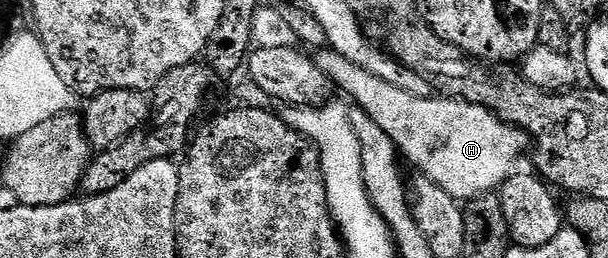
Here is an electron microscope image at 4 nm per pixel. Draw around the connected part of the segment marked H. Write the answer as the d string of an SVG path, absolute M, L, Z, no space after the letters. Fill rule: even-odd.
M322 49L316 52L317 63L329 76L334 88L346 91L353 103L370 115L387 136L391 137L398 152L405 155L418 167L420 174L441 186L458 201L475 199L479 195L496 192L501 184L514 174L517 158L525 151L527 136L519 128L504 123L499 116L487 108L465 99L448 97L419 97L387 85L352 64L338 51Z

